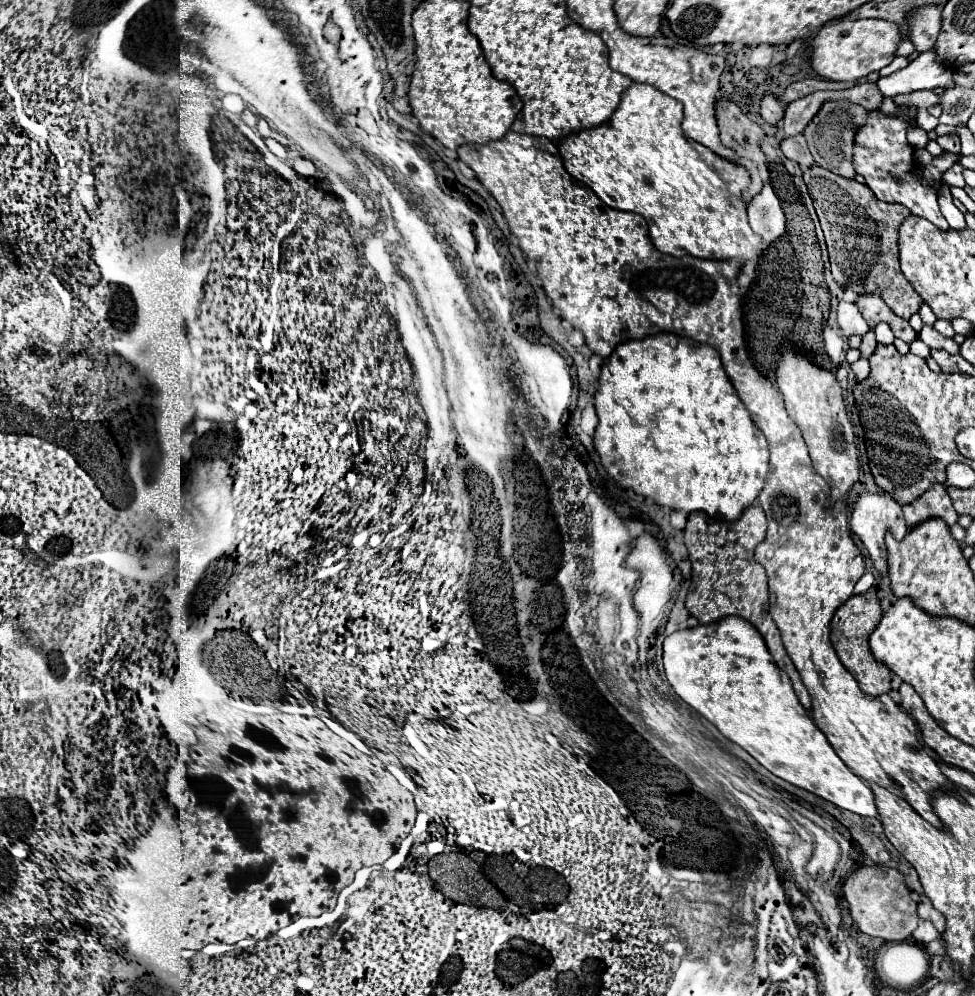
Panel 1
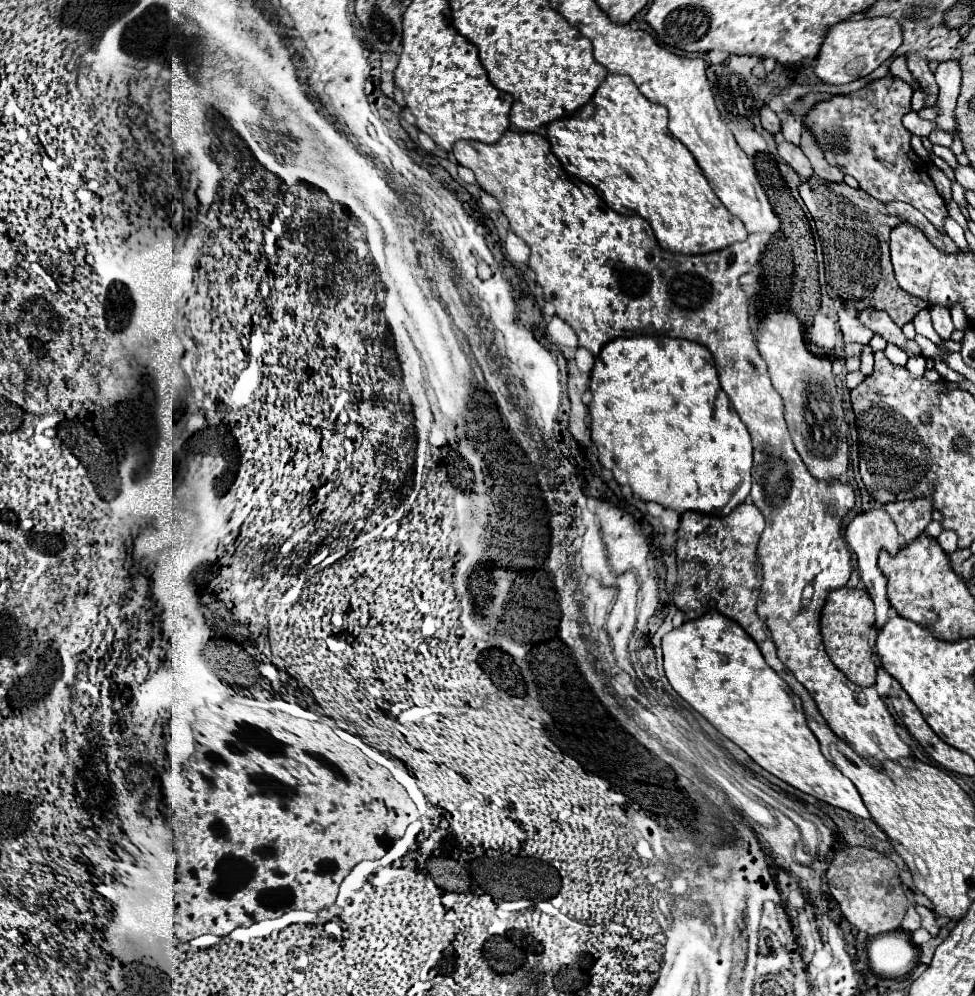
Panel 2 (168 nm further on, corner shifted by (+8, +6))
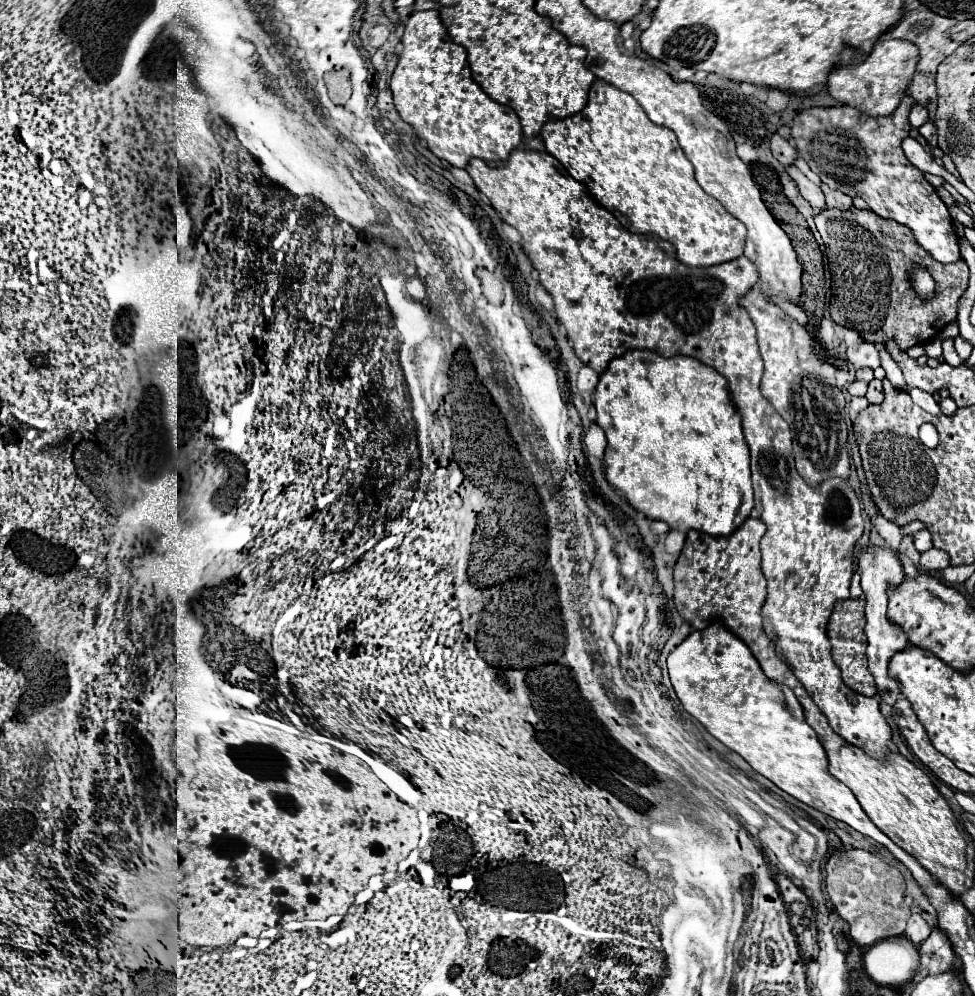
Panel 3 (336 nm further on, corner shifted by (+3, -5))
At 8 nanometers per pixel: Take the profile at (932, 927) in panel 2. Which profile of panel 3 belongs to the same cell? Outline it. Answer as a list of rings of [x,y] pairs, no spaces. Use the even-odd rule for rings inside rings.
[[[934,928],[928,940],[920,944],[920,962],[928,966],[928,974],[948,972],[956,968],[956,956],[950,948],[950,942],[942,932],[938,932],[938,928]]]

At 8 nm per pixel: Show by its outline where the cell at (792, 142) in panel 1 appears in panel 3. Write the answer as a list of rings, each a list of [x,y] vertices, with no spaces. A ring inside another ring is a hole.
[[[788,166],[786,172],[788,172],[788,176],[796,182],[796,186],[798,186],[798,190],[800,190],[802,198],[804,198],[816,212],[826,210],[824,194],[822,194],[822,190],[820,190],[816,184],[812,184],[812,182],[810,182],[810,180],[808,180],[796,166]]]

